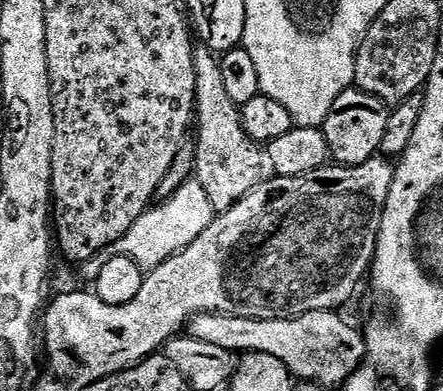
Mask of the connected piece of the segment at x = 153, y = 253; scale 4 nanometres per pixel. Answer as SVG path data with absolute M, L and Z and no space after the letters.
M196 179L184 181L171 196L146 209L142 217L135 219L131 231L127 231L127 235L123 235L119 242L120 252L132 259L142 271L154 269L195 243L195 239L199 239L199 235L203 235L203 231L211 227L214 216L207 191L203 191Z

